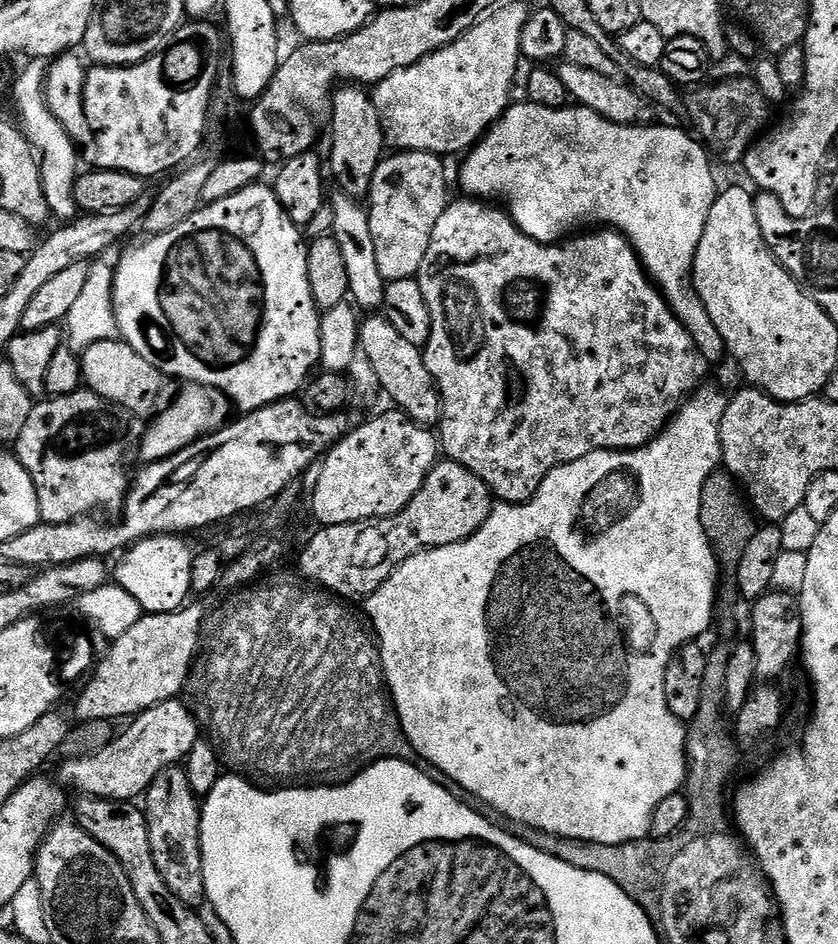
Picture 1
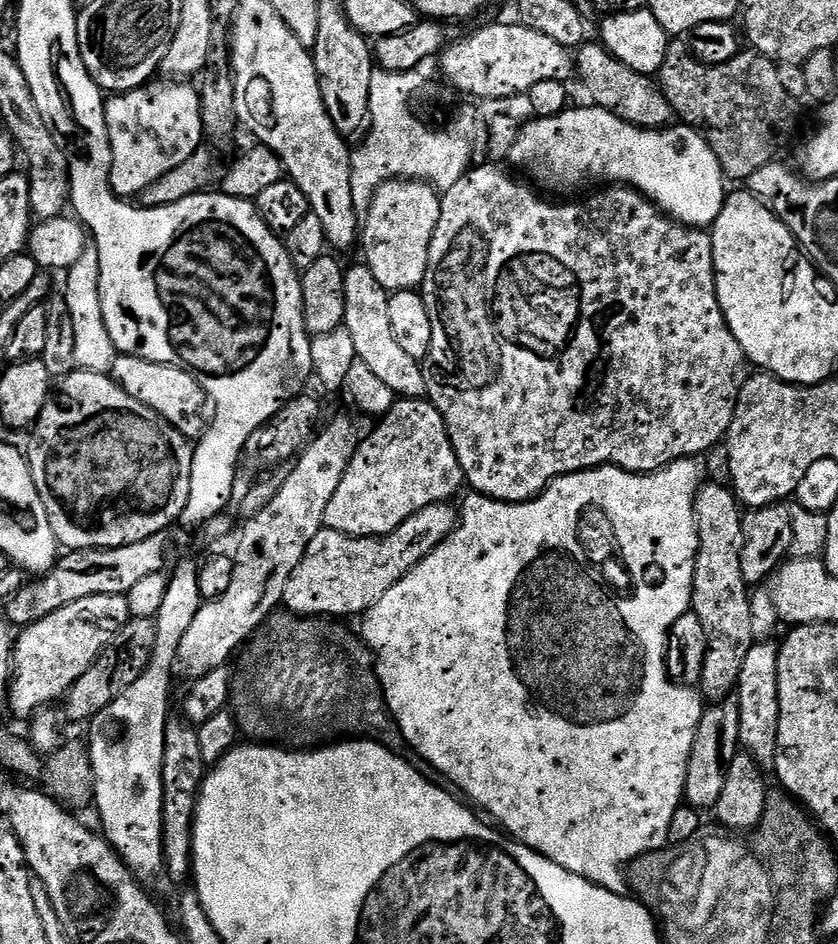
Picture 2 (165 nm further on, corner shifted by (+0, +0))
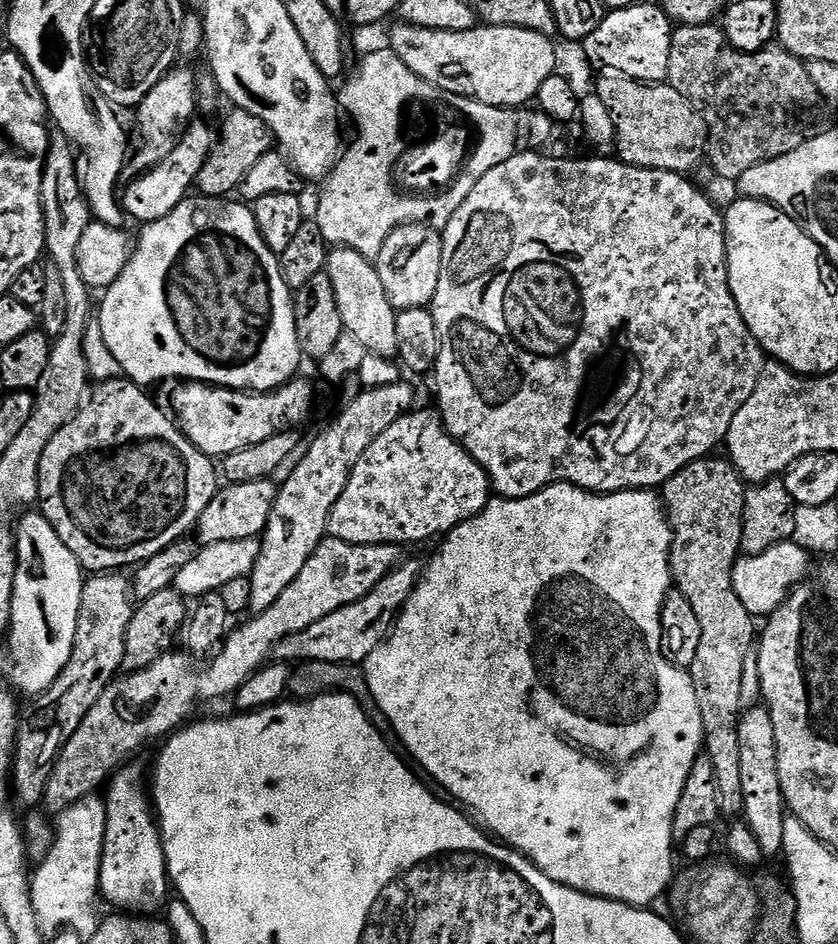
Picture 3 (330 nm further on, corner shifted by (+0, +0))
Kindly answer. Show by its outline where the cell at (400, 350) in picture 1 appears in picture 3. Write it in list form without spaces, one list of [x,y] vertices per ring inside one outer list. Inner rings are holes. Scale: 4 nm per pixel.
[[[336,246],[328,253],[326,271],[330,282],[334,282],[334,294],[338,294],[338,311],[342,314],[344,330],[362,342],[365,353],[395,357],[398,353],[397,309],[392,307],[390,298],[386,298],[375,263],[352,248]]]

